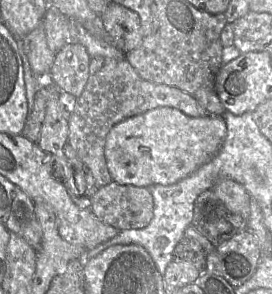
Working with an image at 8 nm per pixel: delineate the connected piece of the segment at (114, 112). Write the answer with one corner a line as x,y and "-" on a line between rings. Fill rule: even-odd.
91,58
88,81
68,119
68,143
100,187
113,181
104,154
106,136
111,128
126,118
158,107
175,108
190,117
209,115
190,94
176,87
155,84
141,78
127,59

